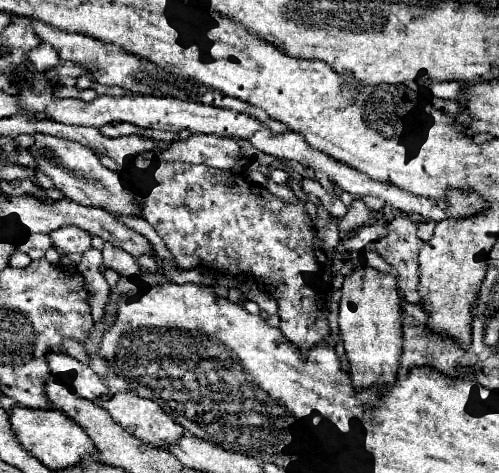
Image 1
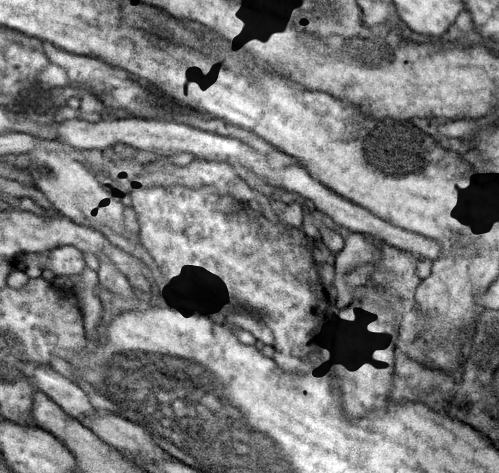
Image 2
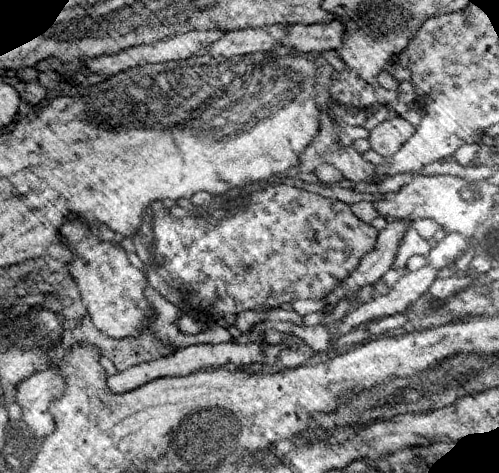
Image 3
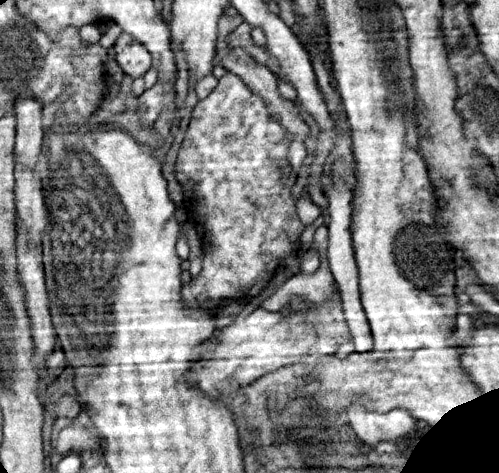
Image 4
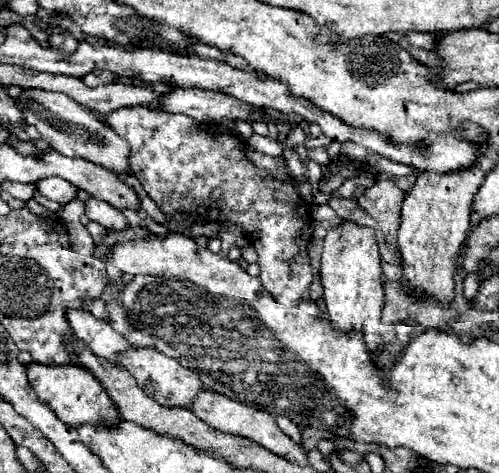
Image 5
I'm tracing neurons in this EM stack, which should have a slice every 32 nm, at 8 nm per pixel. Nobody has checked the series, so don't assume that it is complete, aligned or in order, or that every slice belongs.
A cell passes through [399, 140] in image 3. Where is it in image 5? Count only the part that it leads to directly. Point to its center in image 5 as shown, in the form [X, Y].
[56, 189]

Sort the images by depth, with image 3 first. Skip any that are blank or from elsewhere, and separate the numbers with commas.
3, 4, 2, 1, 5

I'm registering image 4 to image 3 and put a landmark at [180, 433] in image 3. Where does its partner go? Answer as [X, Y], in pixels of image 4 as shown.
[416, 282]

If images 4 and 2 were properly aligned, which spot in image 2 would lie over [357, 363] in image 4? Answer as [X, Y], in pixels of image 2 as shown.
[442, 266]

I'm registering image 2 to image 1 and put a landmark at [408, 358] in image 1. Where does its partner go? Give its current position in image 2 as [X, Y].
[399, 395]

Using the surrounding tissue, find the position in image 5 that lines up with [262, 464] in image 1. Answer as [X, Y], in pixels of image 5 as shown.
[276, 418]

